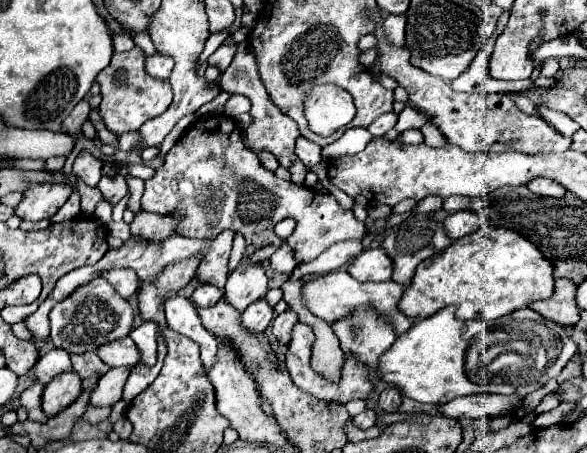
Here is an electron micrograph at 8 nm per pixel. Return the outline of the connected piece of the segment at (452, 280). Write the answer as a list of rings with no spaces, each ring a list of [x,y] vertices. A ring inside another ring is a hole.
[[[484,225],[472,235],[454,241],[448,249],[434,255],[432,261],[422,261],[416,267],[414,279],[404,289],[400,313],[412,319],[434,315],[444,305],[456,307],[460,319],[500,319],[530,301],[548,299],[554,293],[552,265],[540,251],[516,231]]]

